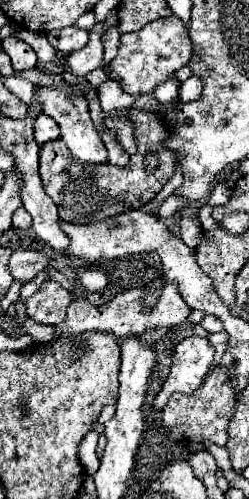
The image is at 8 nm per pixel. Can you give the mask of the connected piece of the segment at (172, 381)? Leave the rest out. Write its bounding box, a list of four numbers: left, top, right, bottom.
[155,336,215,410]

